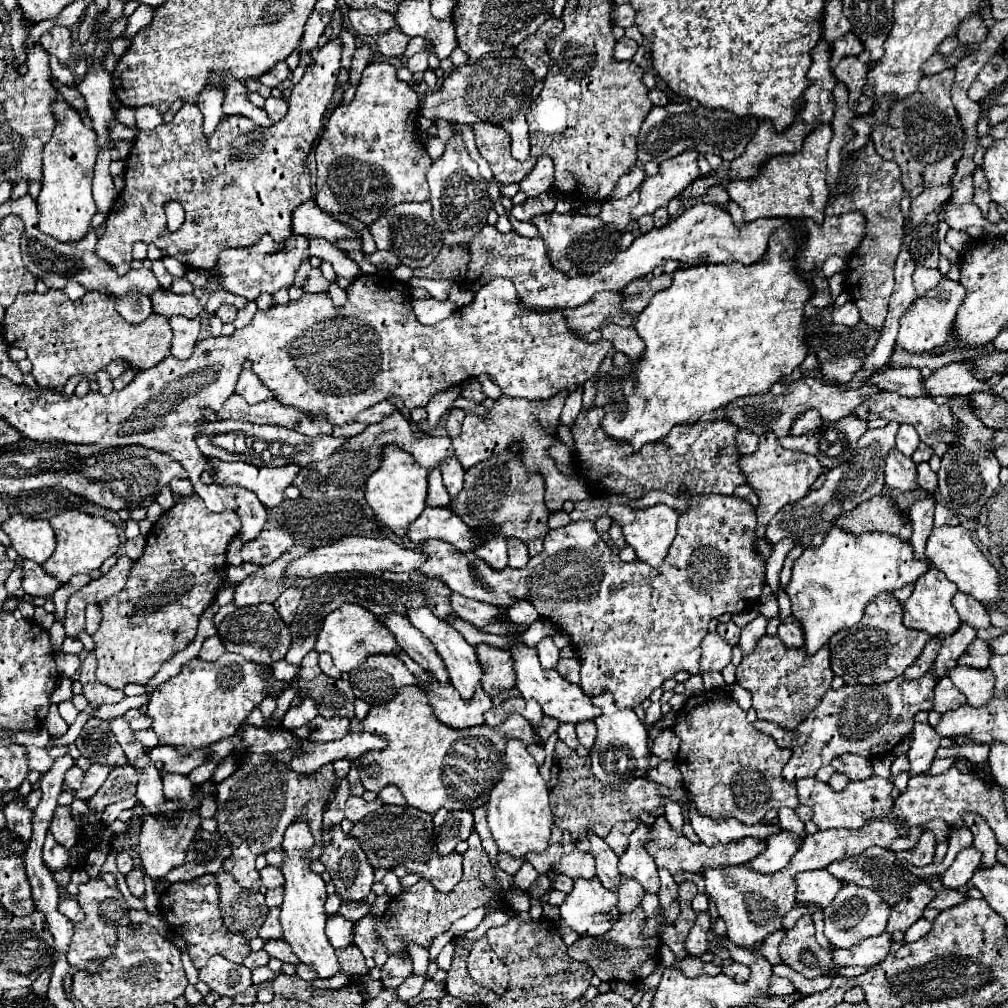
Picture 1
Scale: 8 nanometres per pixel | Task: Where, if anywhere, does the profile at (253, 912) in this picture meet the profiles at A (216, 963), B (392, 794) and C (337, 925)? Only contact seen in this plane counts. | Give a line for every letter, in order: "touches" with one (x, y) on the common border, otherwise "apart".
A: apart
B: apart
C: apart

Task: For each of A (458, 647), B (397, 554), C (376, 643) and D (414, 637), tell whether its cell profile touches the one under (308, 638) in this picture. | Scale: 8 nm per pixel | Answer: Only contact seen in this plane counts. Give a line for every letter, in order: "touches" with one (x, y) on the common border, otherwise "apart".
A: touches (429, 610)
B: touches (368, 571)
C: touches (337, 608)
D: touches (394, 615)

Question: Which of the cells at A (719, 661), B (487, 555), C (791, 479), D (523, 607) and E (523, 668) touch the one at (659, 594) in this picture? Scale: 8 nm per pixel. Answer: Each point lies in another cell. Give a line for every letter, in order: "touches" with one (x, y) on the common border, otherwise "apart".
A: touches (700, 652)
B: touches (489, 564)
C: touches (756, 521)
D: touches (525, 600)
E: touches (583, 691)

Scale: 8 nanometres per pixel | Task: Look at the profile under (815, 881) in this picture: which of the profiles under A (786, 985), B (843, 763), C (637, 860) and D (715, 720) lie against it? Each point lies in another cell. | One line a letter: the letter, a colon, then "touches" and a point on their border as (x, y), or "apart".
A: apart
B: apart
C: apart
D: apart

